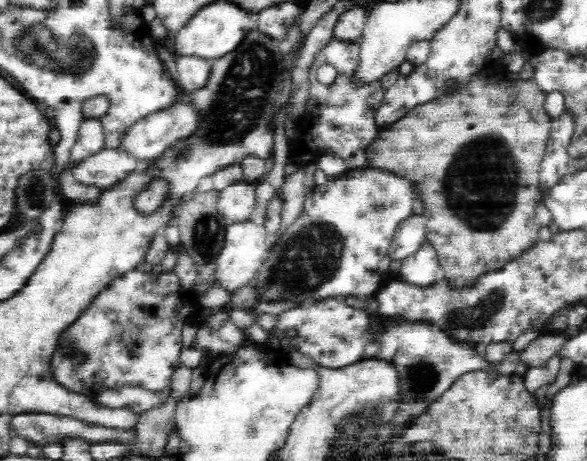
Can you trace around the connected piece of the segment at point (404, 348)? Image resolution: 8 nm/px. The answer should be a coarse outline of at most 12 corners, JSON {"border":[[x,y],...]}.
{"border":[[431,322],[393,326],[375,359],[395,371],[399,434],[464,374],[510,375]]}

